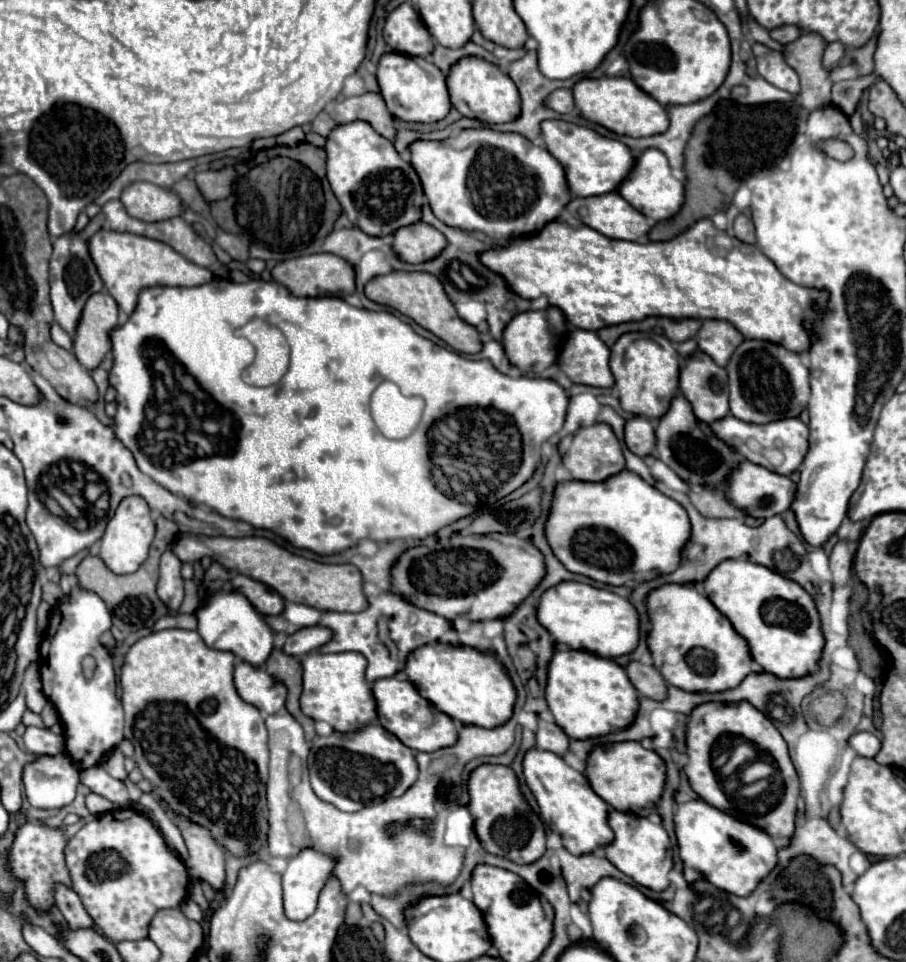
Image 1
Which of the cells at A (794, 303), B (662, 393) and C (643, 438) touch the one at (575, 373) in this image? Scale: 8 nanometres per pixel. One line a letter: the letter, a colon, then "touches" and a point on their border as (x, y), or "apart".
A: touches (583, 328)
B: touches (612, 376)
C: apart

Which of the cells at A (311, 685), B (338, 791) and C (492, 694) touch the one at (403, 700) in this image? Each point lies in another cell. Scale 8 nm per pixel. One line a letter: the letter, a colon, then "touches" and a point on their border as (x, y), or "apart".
A: touches (376, 703)
B: touches (397, 737)
C: touches (432, 702)

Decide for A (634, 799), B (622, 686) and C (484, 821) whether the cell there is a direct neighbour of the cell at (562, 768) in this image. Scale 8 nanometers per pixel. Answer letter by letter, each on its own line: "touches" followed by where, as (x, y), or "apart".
A: touches (592, 787)
B: touches (578, 739)
C: touches (543, 821)

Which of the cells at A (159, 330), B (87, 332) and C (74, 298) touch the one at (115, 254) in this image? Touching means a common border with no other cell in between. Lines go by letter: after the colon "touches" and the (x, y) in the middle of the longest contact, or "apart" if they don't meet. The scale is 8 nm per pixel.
A: touches (168, 286)
B: touches (113, 299)
C: touches (93, 260)

